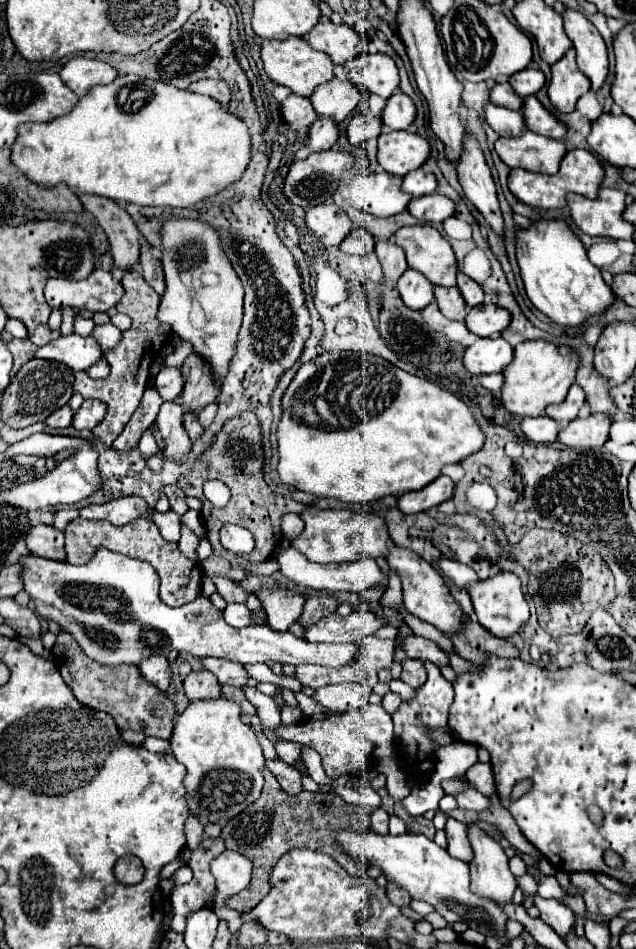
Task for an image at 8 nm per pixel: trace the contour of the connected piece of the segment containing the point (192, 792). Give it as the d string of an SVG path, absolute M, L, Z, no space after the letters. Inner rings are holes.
M226 698L190 702L188 708L178 716L170 738L174 758L186 766L188 774L184 778L186 786L186 806L192 816L198 816L202 824L226 824L232 816L238 816L246 806L260 798L264 776L262 770L266 766L262 748L254 736L254 730L240 720L240 706L236 702L228 702Z

